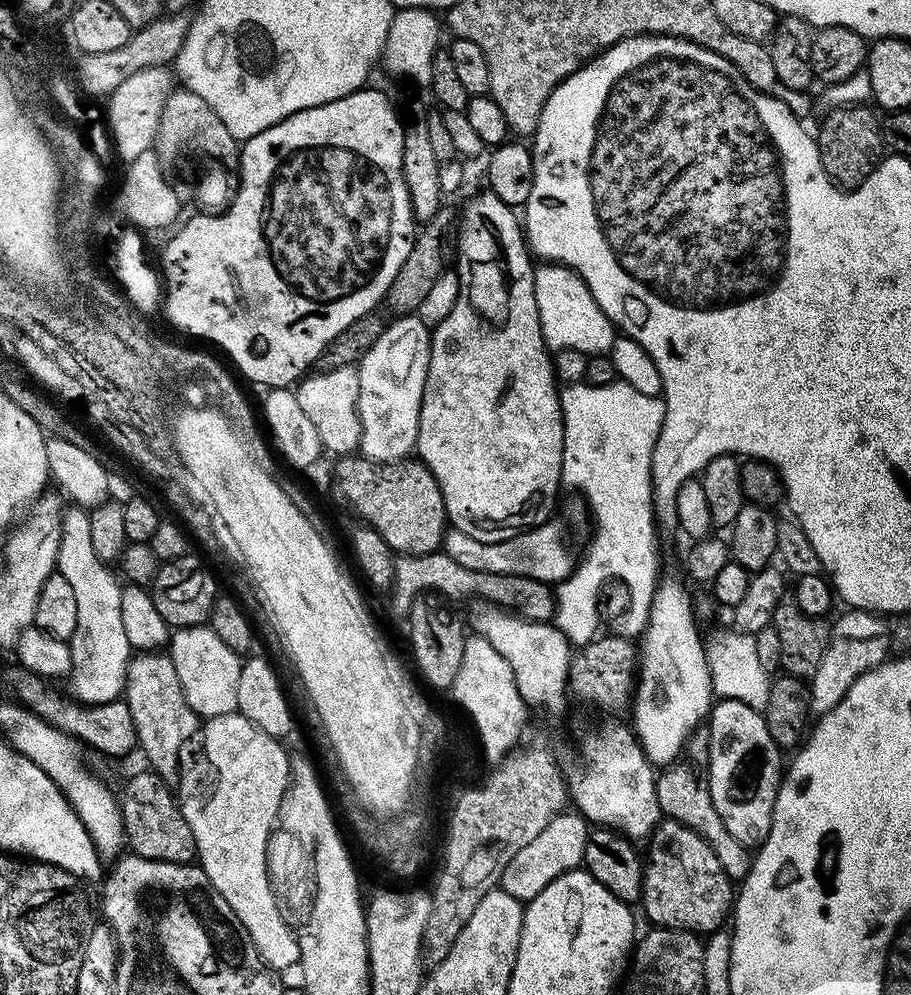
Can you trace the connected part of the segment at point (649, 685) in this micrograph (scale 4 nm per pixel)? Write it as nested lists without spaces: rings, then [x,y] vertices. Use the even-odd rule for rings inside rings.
[[[661,579],[651,596],[648,625],[644,628],[644,637],[638,640],[638,679],[634,684],[630,705],[630,724],[653,765],[667,766],[683,753],[690,737],[699,729],[696,727],[700,723],[701,727],[709,719],[714,707],[714,693],[708,659],[704,653],[705,641],[702,639],[702,632],[700,636],[696,629],[696,616],[692,613],[692,600],[688,597],[687,590],[676,580]]]

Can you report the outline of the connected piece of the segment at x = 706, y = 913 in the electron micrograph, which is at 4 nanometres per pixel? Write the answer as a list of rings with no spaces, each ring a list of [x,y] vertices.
[[[667,818],[661,819],[646,847],[642,905],[651,923],[697,934],[721,931],[734,912],[734,882],[722,870],[718,854],[694,830]]]

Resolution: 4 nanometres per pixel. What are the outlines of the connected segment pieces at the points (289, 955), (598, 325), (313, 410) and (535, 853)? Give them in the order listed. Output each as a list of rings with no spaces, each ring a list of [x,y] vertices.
[[[238,710],[207,717],[202,724],[202,736],[203,732],[204,760],[212,771],[212,789],[204,796],[203,782],[188,780],[181,786],[178,800],[180,812],[196,839],[199,867],[204,869],[206,878],[210,878],[214,890],[218,890],[218,894],[226,898],[230,910],[238,914],[238,922],[246,926],[246,934],[250,934],[264,963],[273,970],[295,969],[300,963],[300,947],[295,932],[280,913],[280,905],[276,902],[276,895],[272,893],[266,862],[268,839],[276,827],[276,815],[290,779],[290,752],[280,745],[283,743],[277,737],[266,734]]]
[[[544,262],[536,268],[534,294],[544,343],[549,349],[569,348],[587,354],[604,354],[618,335],[617,329],[600,307],[584,280],[573,269],[555,262]]]
[[[330,368],[317,371],[317,376],[308,374],[295,385],[294,391],[298,398],[298,406],[314,422],[314,430],[318,430],[318,438],[325,449],[335,454],[352,454],[360,447],[360,410],[358,408],[358,371],[351,368]]]
[[[561,814],[555,816],[534,838],[534,842],[522,846],[514,858],[506,866],[498,885],[499,891],[510,894],[515,900],[527,902],[536,897],[554,878],[558,878],[563,872],[570,872],[579,869],[584,863],[584,851],[588,845],[588,833],[590,831],[589,821],[579,814]]]

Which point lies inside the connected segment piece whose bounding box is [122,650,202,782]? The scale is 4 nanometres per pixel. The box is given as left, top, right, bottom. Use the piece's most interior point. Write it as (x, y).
(164, 721)

